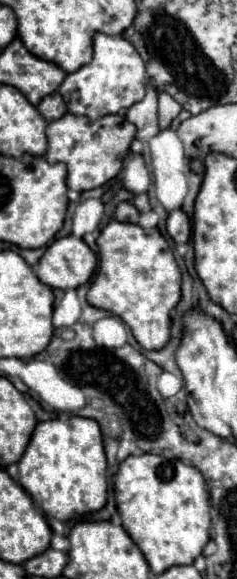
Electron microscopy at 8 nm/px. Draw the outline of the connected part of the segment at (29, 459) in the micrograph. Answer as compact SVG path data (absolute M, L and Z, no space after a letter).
M57 416L53 420L37 422L31 442L17 464L19 484L47 516L67 522L105 506L107 460L97 420L83 416Z

